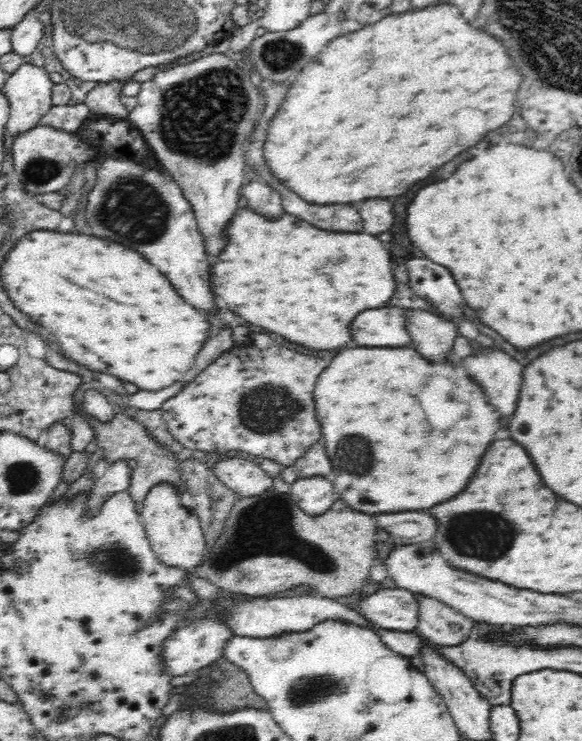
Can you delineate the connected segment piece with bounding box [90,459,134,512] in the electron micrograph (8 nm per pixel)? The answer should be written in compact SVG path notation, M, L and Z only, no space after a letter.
M118 459L110 462L106 472L96 480L94 487L91 489L92 502L90 502L90 509L92 509L92 512L97 512L97 506L110 493L129 490L132 486L132 476L134 476L134 468L132 462L128 459Z

